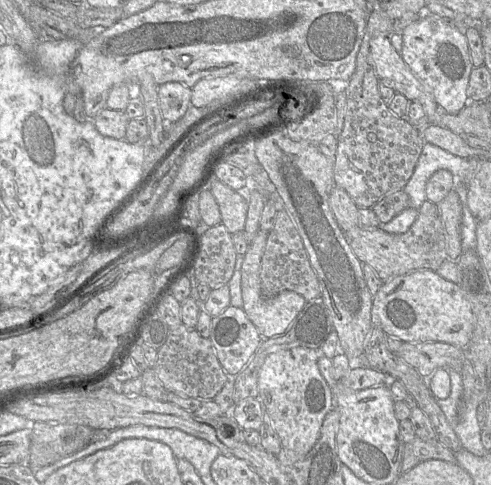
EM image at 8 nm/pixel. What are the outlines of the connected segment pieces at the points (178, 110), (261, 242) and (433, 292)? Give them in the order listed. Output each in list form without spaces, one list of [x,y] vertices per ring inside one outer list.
[[[167,82],[158,86],[159,105],[163,119],[177,122],[191,103],[191,88],[179,82]]]
[[[258,230],[248,246],[241,266],[242,308],[263,339],[284,334],[306,303],[303,296],[289,290],[282,291],[271,298],[263,298],[260,287],[260,266],[268,233]]]
[[[418,269],[383,281],[373,297],[371,322],[403,342],[445,342],[467,349],[474,315],[467,294],[431,269]]]

